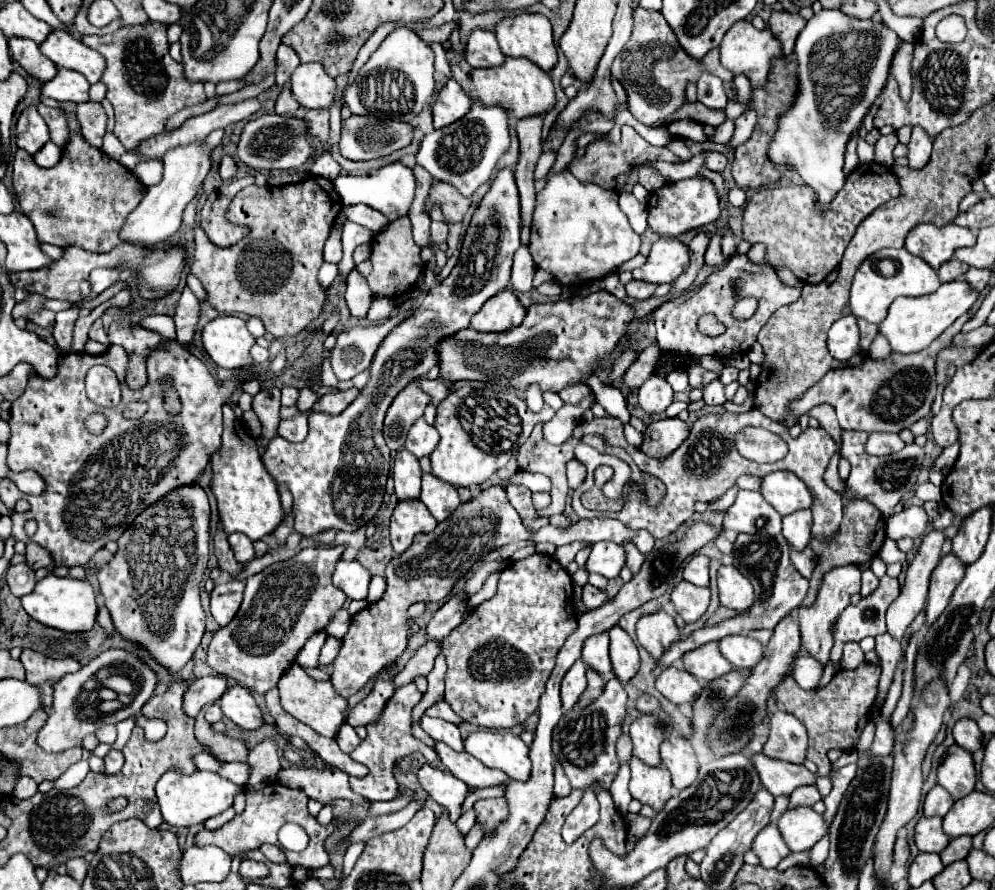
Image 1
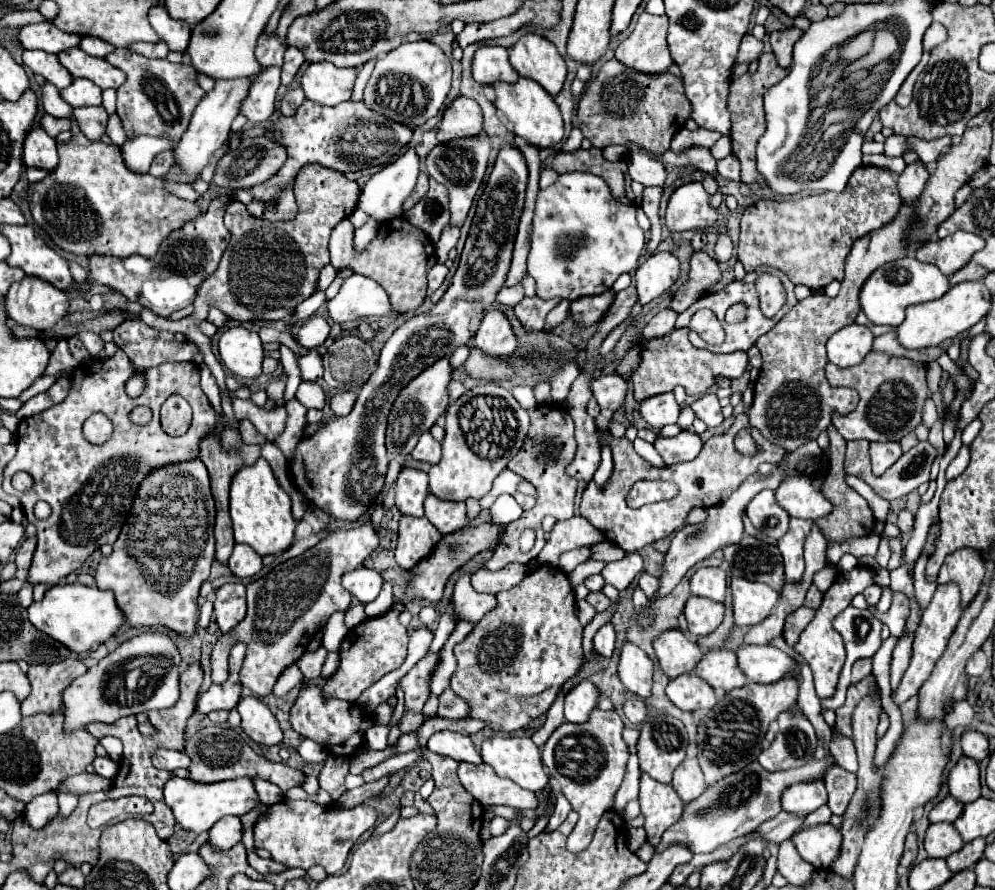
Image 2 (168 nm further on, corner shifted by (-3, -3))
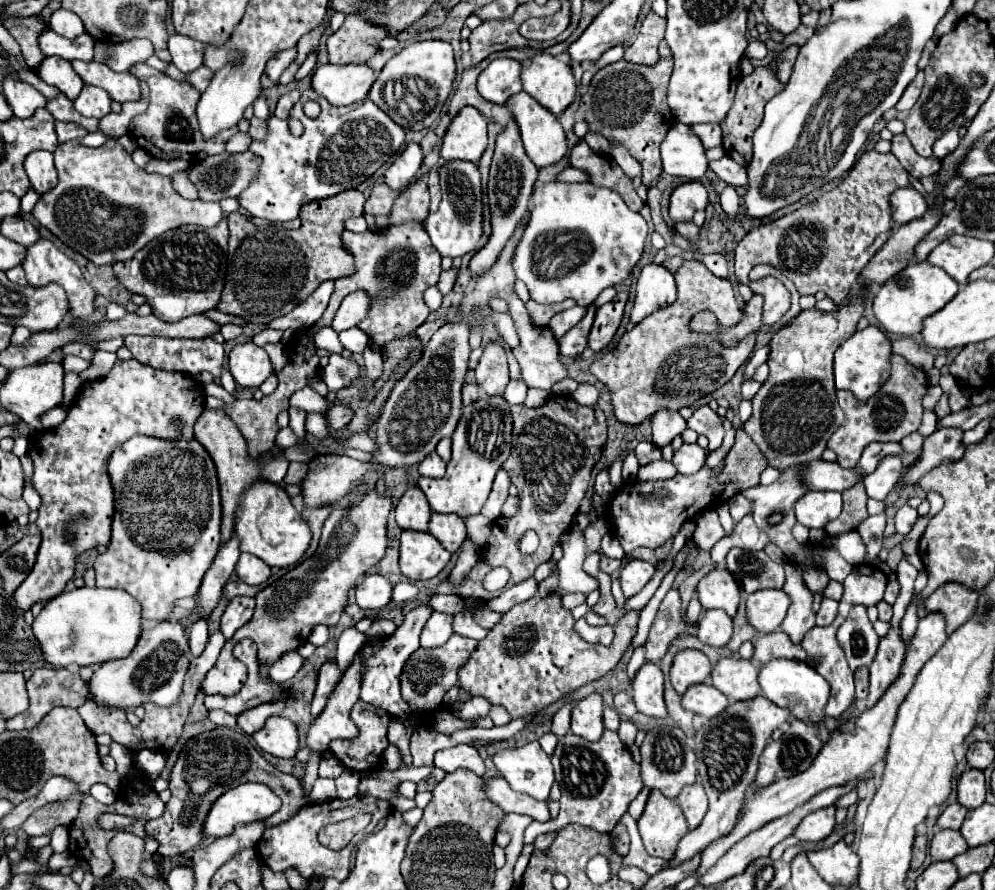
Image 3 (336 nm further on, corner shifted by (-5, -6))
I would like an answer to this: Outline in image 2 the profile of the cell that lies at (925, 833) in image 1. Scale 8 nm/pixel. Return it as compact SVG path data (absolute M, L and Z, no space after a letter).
M934 823L928 827L924 837L924 849L928 857L948 857L962 849L964 841L950 823Z

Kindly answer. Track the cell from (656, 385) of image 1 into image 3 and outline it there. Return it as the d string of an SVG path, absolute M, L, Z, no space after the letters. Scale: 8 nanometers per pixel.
M668 408L658 410L650 418L650 424L652 424L654 444L660 446L660 448L666 446L668 442L672 442L674 436L678 436L686 430L686 420L676 410L668 410Z

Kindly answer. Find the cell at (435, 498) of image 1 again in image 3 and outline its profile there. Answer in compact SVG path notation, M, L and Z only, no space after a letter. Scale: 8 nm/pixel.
M432 512L428 532L432 536L436 536L436 540L448 552L456 552L462 546L462 542L466 540L466 526L464 526L464 520L458 518L458 514L436 514L436 512Z

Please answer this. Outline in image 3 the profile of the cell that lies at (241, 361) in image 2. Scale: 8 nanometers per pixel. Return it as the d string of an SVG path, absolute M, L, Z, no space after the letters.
M242 342L232 348L228 370L234 380L246 388L258 388L274 372L268 354L254 342Z

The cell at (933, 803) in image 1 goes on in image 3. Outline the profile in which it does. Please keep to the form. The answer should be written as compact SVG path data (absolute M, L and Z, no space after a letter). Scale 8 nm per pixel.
M950 804L940 816L938 816L938 822L936 822L936 826L938 828L952 828L952 830L958 830L960 826L962 826L962 820L964 820L964 816L966 816L966 808L962 806L962 804Z

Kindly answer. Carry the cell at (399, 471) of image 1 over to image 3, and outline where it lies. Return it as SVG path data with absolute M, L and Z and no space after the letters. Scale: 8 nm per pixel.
M412 486L404 492L396 506L396 522L404 530L428 530L430 506L424 498L424 492L418 486Z

